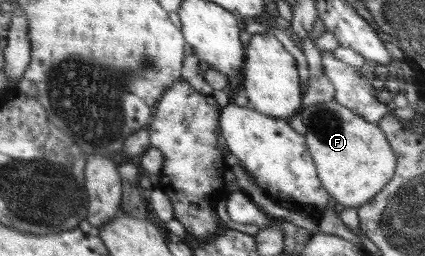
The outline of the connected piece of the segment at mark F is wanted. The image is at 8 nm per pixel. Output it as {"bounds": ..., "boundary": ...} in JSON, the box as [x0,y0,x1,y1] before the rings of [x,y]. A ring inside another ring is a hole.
{"bounds":[300,98,397,207],"boundary":[[[334,98],[328,102],[319,102],[304,107],[304,112],[300,113],[300,118],[307,128],[305,136],[307,137],[308,149],[311,151],[311,157],[314,158],[319,179],[329,197],[332,197],[336,203],[344,205],[344,207],[362,207],[379,195],[380,190],[392,179],[397,160],[391,144],[380,126],[368,124],[368,120],[364,120],[363,116],[338,104]]]}

